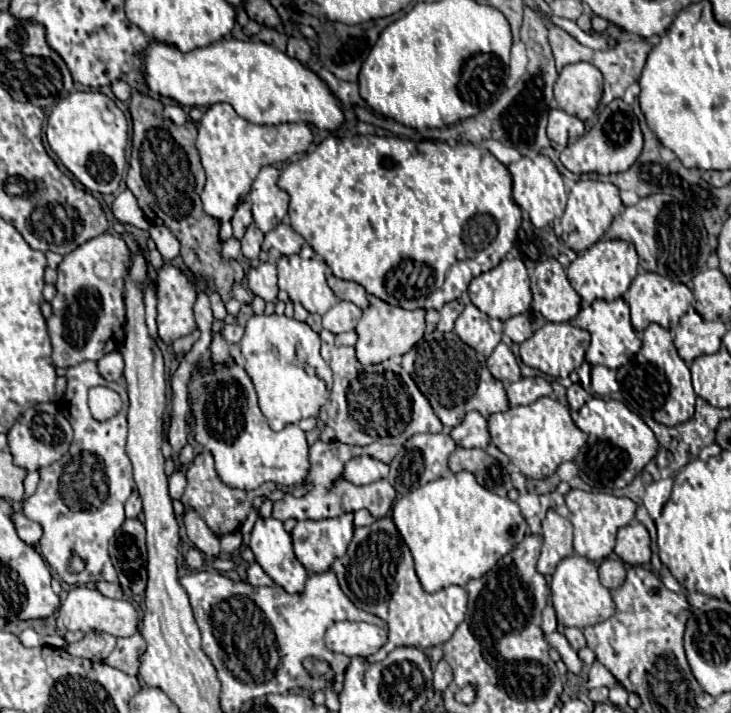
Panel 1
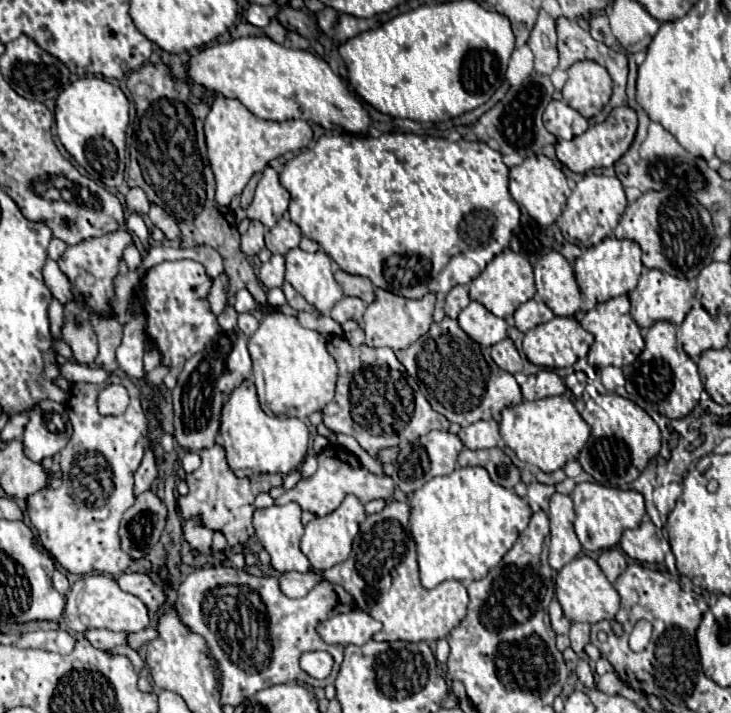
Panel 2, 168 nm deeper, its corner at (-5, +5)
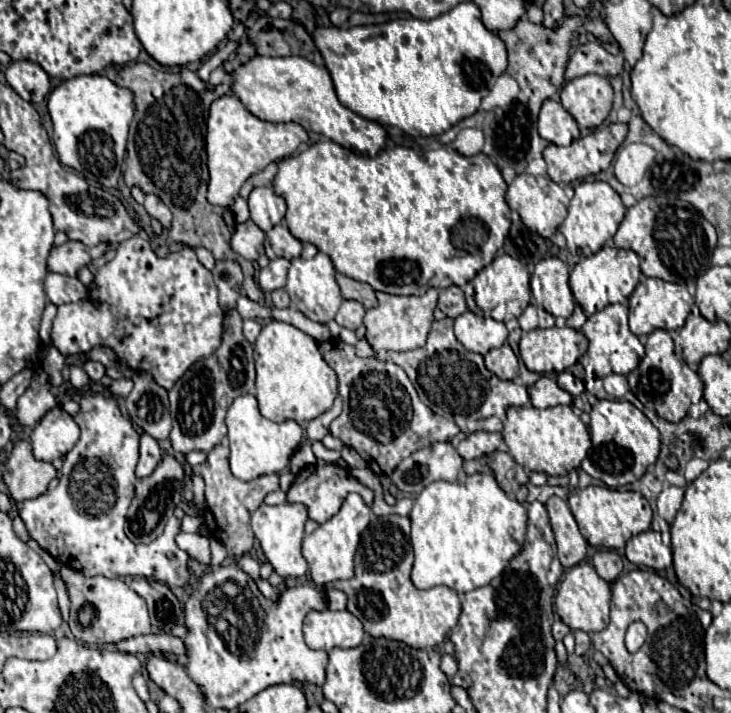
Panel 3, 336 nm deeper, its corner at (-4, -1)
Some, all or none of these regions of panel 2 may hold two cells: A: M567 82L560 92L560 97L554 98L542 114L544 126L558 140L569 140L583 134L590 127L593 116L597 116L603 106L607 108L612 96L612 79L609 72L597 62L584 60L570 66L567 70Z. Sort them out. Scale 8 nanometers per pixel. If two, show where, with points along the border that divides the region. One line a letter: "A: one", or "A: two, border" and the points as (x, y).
A: two, border (559, 97), (574, 108), (589, 121)

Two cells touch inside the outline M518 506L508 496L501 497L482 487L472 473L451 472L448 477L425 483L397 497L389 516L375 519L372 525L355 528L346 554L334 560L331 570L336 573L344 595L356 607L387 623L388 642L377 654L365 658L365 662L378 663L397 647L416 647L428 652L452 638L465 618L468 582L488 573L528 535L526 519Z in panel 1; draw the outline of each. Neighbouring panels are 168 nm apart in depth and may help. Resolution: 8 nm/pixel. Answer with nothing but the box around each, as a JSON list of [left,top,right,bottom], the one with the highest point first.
[[390,471,528,593],[331,516,468,664]]

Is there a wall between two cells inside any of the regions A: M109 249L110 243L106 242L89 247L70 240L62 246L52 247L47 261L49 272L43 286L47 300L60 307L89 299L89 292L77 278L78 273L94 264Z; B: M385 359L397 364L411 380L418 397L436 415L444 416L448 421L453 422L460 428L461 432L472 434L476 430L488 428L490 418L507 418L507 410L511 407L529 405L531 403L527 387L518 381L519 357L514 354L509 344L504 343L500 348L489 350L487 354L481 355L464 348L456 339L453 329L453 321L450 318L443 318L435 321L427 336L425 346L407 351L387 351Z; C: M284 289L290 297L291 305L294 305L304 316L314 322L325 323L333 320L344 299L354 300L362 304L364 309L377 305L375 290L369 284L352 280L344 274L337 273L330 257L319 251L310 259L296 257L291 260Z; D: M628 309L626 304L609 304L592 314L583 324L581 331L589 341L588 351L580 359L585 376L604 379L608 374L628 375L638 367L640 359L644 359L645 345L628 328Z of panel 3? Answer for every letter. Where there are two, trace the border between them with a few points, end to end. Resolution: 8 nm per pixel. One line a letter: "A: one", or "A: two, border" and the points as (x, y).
A: two, border (49, 271), (56, 271), (76, 278)
B: two, border (483, 355), (484, 364), (499, 377), (517, 380)
C: two, border (337, 273), (334, 276), (335, 282), (344, 298)
D: one

